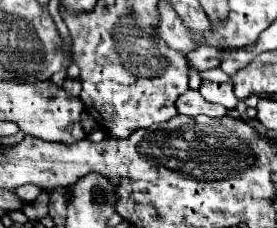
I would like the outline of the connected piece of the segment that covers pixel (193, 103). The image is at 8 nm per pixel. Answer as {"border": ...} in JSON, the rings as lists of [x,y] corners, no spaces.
{"border":[[[188,89],[188,93],[184,93],[184,97],[180,97],[180,101],[176,101],[176,111],[180,115],[208,115],[208,117],[224,117],[226,109],[222,105],[212,105],[208,101],[204,101],[204,97],[200,97],[198,91]]]}

